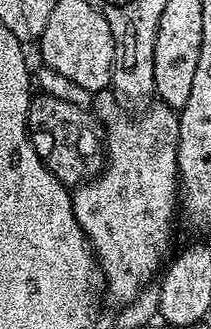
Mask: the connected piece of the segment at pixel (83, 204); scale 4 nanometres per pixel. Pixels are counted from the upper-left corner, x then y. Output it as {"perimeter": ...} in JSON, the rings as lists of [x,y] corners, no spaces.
{"perimeter":[[[103,90],[97,93],[96,115],[104,125],[104,163],[99,175],[95,176],[92,180],[86,181],[84,184],[77,185],[73,189],[72,199],[74,202],[74,217],[76,218],[76,222],[80,226],[80,230],[85,234],[86,239],[90,241],[90,246],[93,248],[94,255],[101,267],[104,277],[105,295],[110,295],[115,300],[115,305],[121,306],[128,303],[132,298],[136,298],[136,294],[140,294],[143,286],[149,280],[153,280],[159,275],[160,269],[167,259],[166,251],[170,248],[170,227],[173,226],[174,216],[176,220],[176,213],[180,208],[180,185],[178,182],[178,139],[180,138],[180,126],[178,125],[179,113],[175,109],[168,107],[167,104],[154,102],[151,108],[144,109],[138,117],[134,117],[129,116],[126,112],[121,112],[118,109],[117,103],[119,104],[119,101],[109,91]]]}

